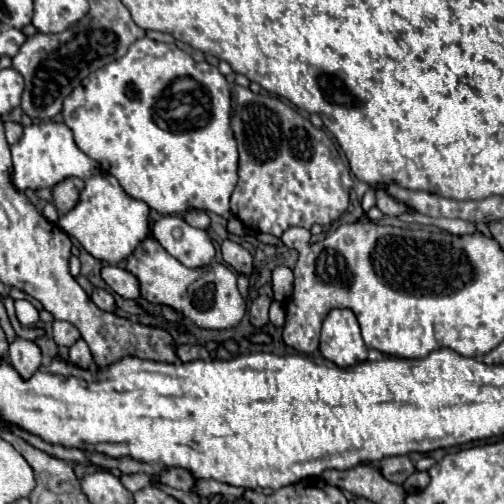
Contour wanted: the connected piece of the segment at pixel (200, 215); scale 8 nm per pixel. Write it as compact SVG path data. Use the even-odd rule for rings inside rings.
M188 210L184 220L194 228L204 228L206 230L210 226L210 216L206 212L200 212L200 210Z

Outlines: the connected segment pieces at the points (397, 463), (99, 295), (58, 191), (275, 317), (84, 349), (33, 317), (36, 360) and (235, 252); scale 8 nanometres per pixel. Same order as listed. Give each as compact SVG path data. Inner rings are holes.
M408 456L384 458L378 468L382 470L384 478L394 482L394 484L402 484L414 472L414 464L412 464L412 460Z
M94 288L92 294L90 294L90 298L92 298L92 302L94 302L98 308L102 308L102 310L106 310L106 312L112 312L114 306L116 306L112 294L110 294L108 290L102 290L102 288Z
M66 178L52 188L52 202L60 214L66 214L76 204L80 188L84 188L84 182L78 178Z
M274 302L272 306L270 306L270 322L274 324L274 326L282 326L284 324L284 306L280 304L280 302Z
M80 338L70 346L70 362L72 364L80 364L80 368L92 368L92 352L88 348L88 344Z
M16 300L16 318L20 320L20 324L24 326L34 326L40 322L38 318L38 310L28 302L28 300Z
M16 338L10 342L8 358L12 360L12 366L20 372L20 376L32 376L36 368L42 364L42 352L40 346L34 340Z
M224 240L222 256L224 256L224 262L228 266L232 266L236 272L240 272L244 276L252 274L252 254L246 248L242 248L240 244L236 244L232 240Z

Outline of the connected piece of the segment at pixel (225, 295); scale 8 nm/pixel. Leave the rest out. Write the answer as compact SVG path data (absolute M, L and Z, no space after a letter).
M152 236L144 238L126 262L126 270L140 282L142 298L146 298L150 304L164 304L174 308L198 328L234 328L246 314L246 302L236 286L236 272L224 264L210 262L202 268L186 268L176 258L172 258Z

